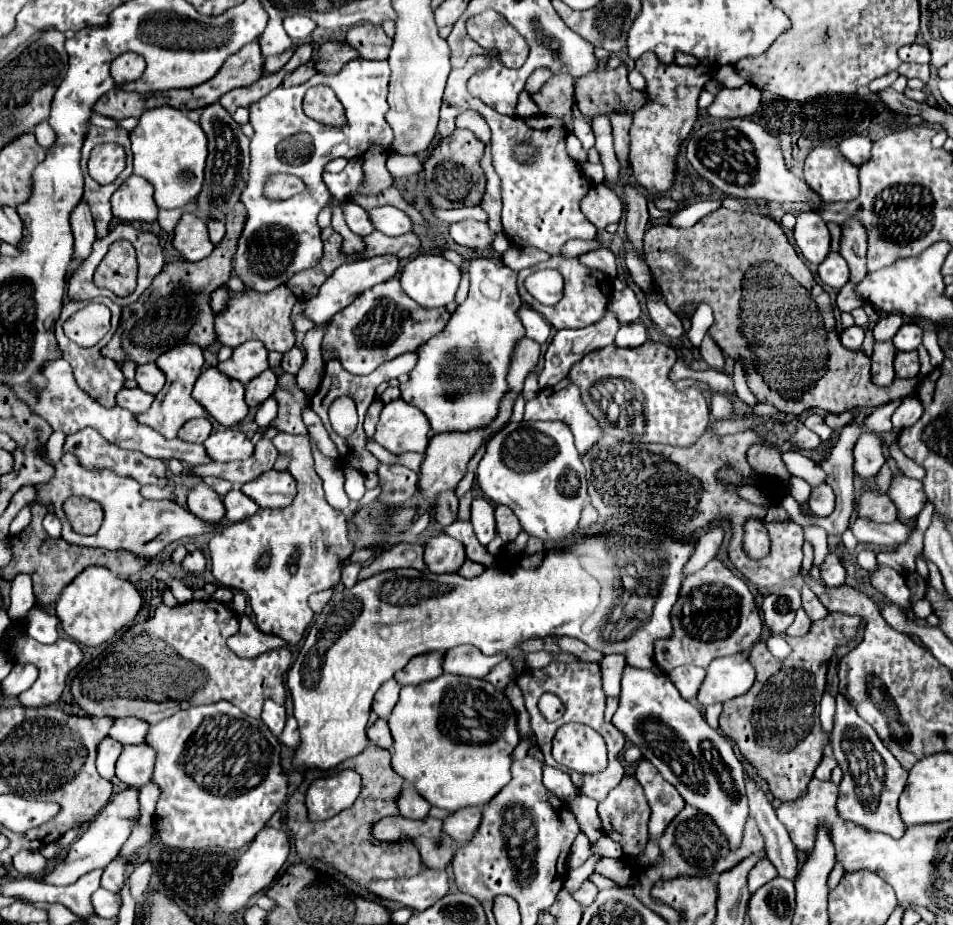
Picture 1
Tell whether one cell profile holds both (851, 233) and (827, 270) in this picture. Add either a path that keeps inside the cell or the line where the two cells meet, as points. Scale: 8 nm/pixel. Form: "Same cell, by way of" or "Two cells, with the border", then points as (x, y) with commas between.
Two cells, with the border (839, 252), (840, 255), (842, 255), (842, 257), (844, 257), (844, 259), (846, 260), (846, 263), (848, 264), (850, 272), (849, 282)

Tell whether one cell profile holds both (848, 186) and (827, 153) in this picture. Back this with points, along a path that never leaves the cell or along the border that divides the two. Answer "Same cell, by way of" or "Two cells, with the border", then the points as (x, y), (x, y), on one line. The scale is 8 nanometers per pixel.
Same cell, by way of (828, 173)

